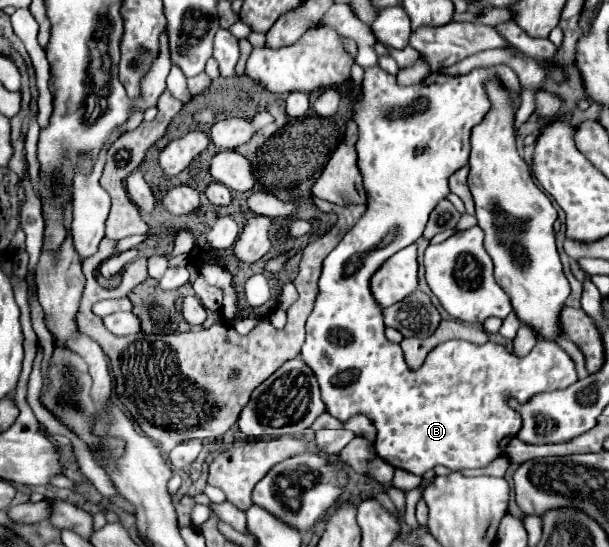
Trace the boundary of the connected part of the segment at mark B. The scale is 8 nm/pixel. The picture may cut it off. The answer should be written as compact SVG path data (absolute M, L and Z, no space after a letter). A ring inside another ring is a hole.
M380 66L366 70L362 96L354 104L354 122L360 130L356 150L358 168L364 176L364 188L368 194L368 208L364 216L354 224L354 228L344 234L338 246L324 260L324 270L318 282L320 292L316 298L316 306L306 322L306 342L300 352L302 360L316 372L326 410L342 422L356 414L368 416L378 430L376 452L394 468L418 476L438 464L450 470L482 468L490 464L496 456L504 452L506 444L518 434L522 426L520 412L512 410L506 404L506 396L514 396L520 404L526 404L538 392L562 390L578 382L572 358L558 344L546 340L538 340L532 352L524 358L516 358L510 350L494 342L476 346L464 340L450 340L436 346L428 354L424 368L412 372L404 362L402 348L384 336L386 326L382 306L376 304L370 290L370 278L374 276L374 272L390 256L414 244L422 236L434 204L450 194L448 178L460 166L468 164L470 130L484 118L490 108L490 100L482 86L482 82L490 76L500 78L500 82L504 82L504 88L508 88L512 98L516 100L516 106L520 106L520 82L508 66L476 68L466 76L448 76L444 72L434 72L418 86L400 86L396 82L396 76L388 74ZM408 96L420 96L426 110L410 114L408 118L390 120L388 114L392 112L392 108L402 106Z

